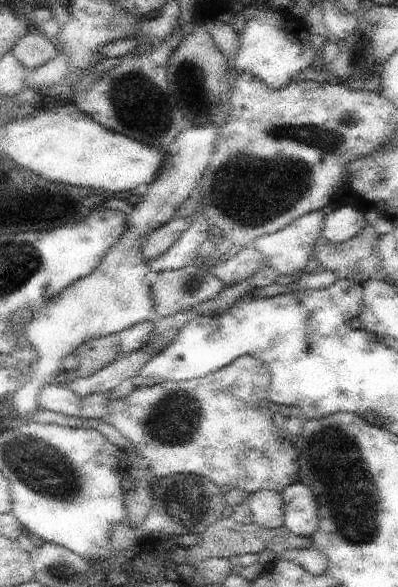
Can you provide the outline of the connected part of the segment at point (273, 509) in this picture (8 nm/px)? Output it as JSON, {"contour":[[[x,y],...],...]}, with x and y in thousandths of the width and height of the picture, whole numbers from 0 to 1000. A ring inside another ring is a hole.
{"contour":[[[673,833],[646,835],[621,848],[626,869],[636,876],[638,891],[658,899],[691,901],[716,894],[716,855],[701,838]]]}

